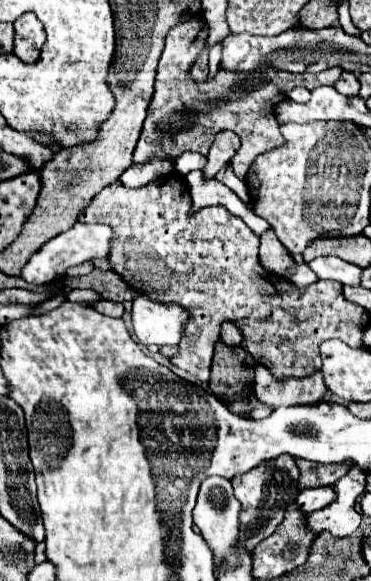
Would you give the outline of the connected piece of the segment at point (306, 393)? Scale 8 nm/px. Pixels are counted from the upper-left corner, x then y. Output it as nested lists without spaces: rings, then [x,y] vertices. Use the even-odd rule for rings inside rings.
[[[256,363],[256,387],[254,393],[266,407],[280,405],[312,405],[322,401],[326,385],[322,381],[320,371],[306,379],[288,379],[278,383],[264,365]]]

